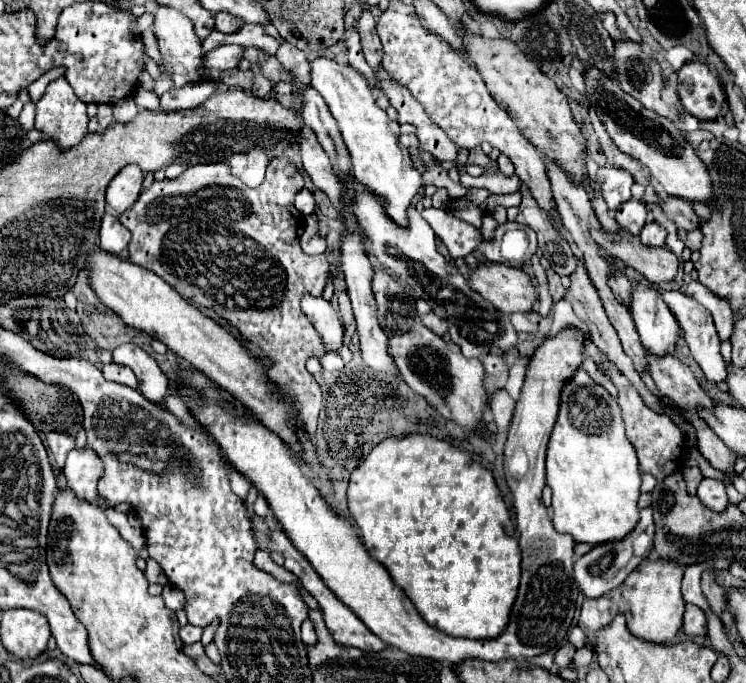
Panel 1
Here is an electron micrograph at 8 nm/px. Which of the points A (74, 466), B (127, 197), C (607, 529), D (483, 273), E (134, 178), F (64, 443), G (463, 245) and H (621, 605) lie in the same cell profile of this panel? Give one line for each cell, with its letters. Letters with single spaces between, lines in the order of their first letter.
A
B E
C
D
F
G
H

